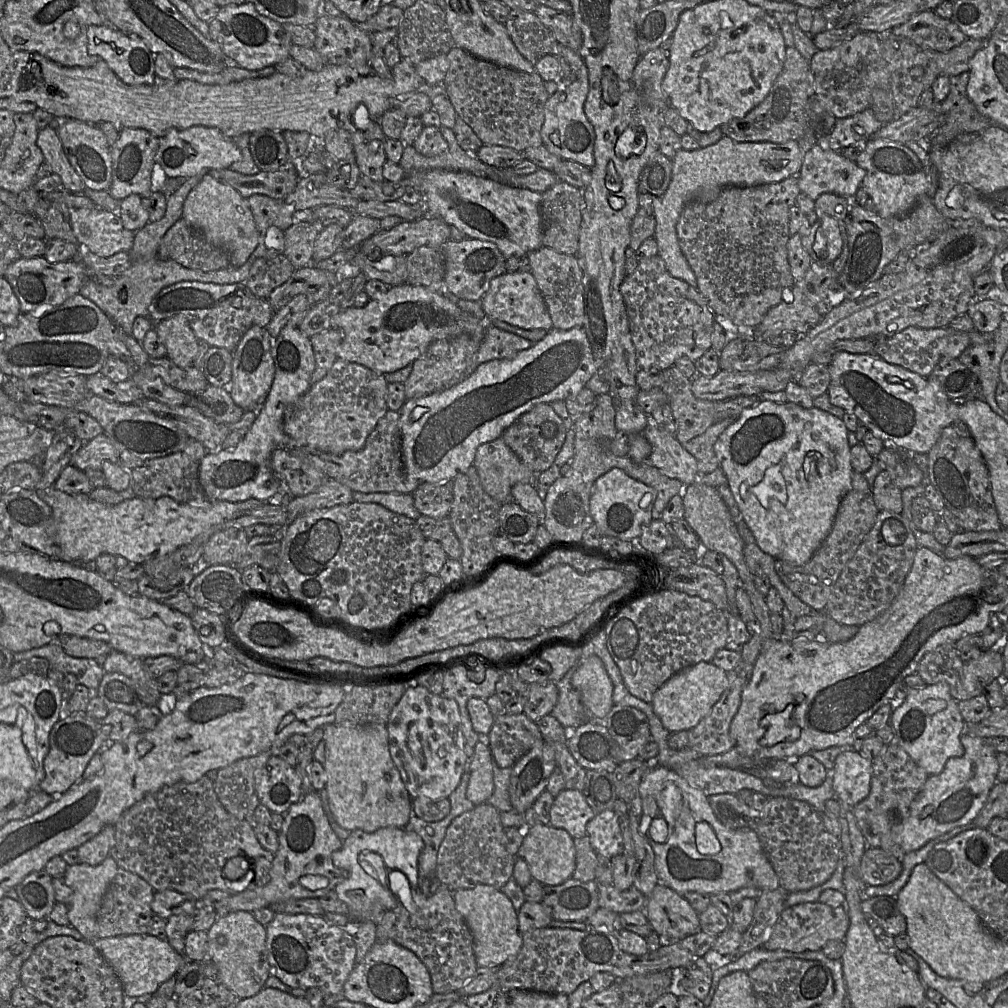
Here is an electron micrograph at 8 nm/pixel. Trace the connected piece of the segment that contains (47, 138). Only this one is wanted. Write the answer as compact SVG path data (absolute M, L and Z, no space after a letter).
M51 126L41 128L37 145L45 161L50 165L51 171L61 177L65 190L83 194L85 185L68 160L57 131Z

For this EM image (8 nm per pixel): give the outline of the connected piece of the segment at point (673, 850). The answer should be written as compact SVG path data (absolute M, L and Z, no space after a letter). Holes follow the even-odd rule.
M664 766L656 767L642 779L639 792L642 801L639 833L653 848L655 870L663 885L680 895L698 892L708 896L744 887L775 890L780 886L757 833L748 828L731 829L723 825L716 818L708 797L675 771ZM698 824L714 830L721 844L717 854L702 855L698 852L695 842Z

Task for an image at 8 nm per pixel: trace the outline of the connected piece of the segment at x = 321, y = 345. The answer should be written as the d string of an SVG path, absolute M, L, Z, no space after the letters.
M331 328L310 338L315 356L311 385L325 377L337 361L342 339L343 335L337 328Z

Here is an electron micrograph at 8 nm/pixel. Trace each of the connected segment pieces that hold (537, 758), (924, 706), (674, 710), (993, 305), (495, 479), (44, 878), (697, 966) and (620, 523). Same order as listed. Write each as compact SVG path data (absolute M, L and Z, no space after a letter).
M547 743L535 745L513 767L509 794L513 807L524 813L545 791L556 768L554 749Z
M945 682L926 685L918 689L902 689L891 713L895 743L903 748L913 761L929 776L941 773L948 759L962 757L964 747L961 735L967 731L959 704Z
M711 662L684 668L666 681L654 694L651 705L670 732L692 730L711 711L727 686L727 672Z
M993 298L975 299L967 315L972 319L975 332L981 334L993 334L1003 320L1006 312L1003 305Z
M498 439L477 449L474 465L484 489L500 503L512 501L512 487L519 482L535 485L536 474Z
M43 871L27 875L13 890L24 907L28 918L48 920L55 903L52 877Z
M703 957L695 958L681 968L673 969L670 992L675 996L690 995L701 1001L708 995L713 969Z
M612 468L600 476L592 489L590 513L594 524L602 535L619 538L624 541L639 538L643 527L652 521L652 509L656 500L656 490L625 473L622 469Z

